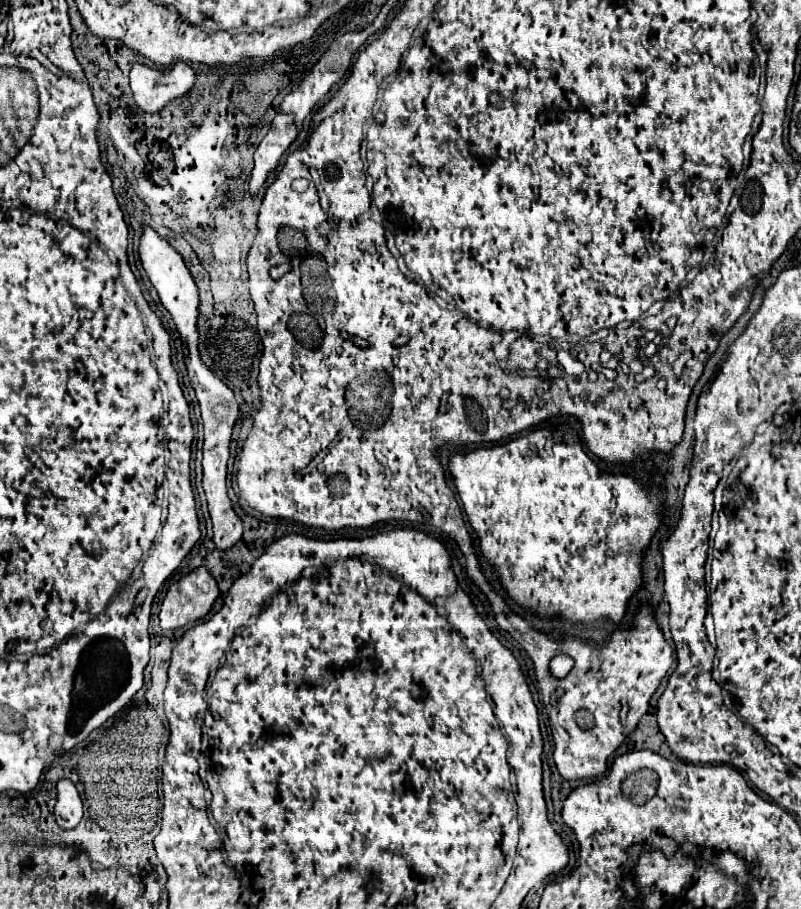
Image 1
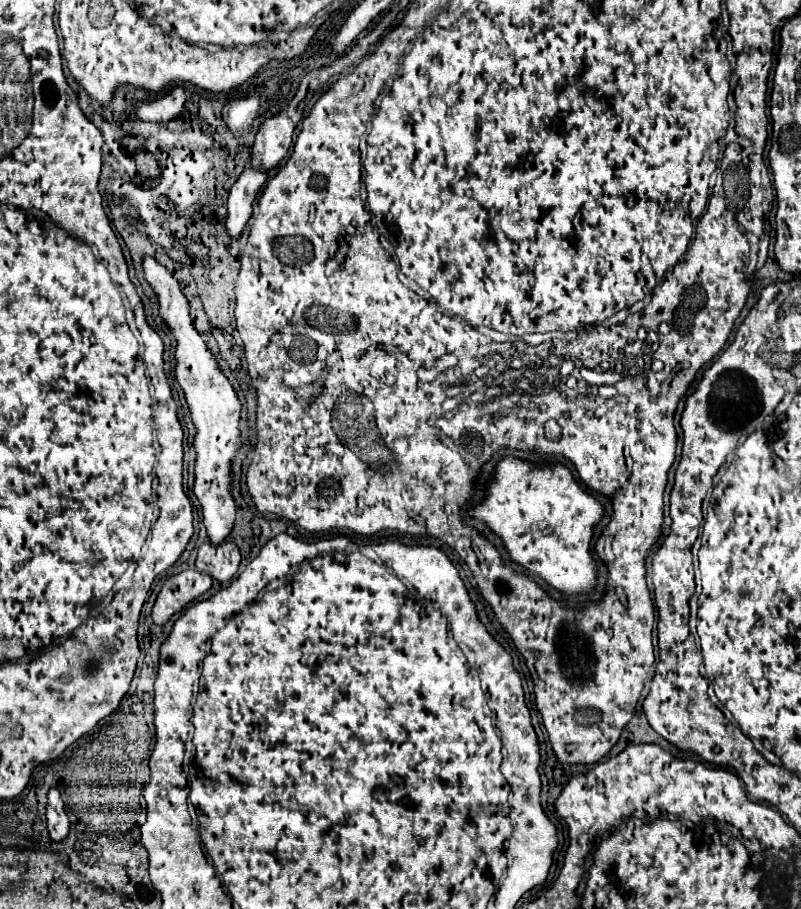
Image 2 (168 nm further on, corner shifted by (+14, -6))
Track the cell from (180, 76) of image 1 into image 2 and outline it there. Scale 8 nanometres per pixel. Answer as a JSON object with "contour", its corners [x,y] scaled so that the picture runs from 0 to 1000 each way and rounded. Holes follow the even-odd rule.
{"contour":[[[217,95],[212,103],[202,108],[190,108],[170,114],[170,125],[182,134],[212,134],[225,128],[232,112],[232,103],[227,95]]]}

